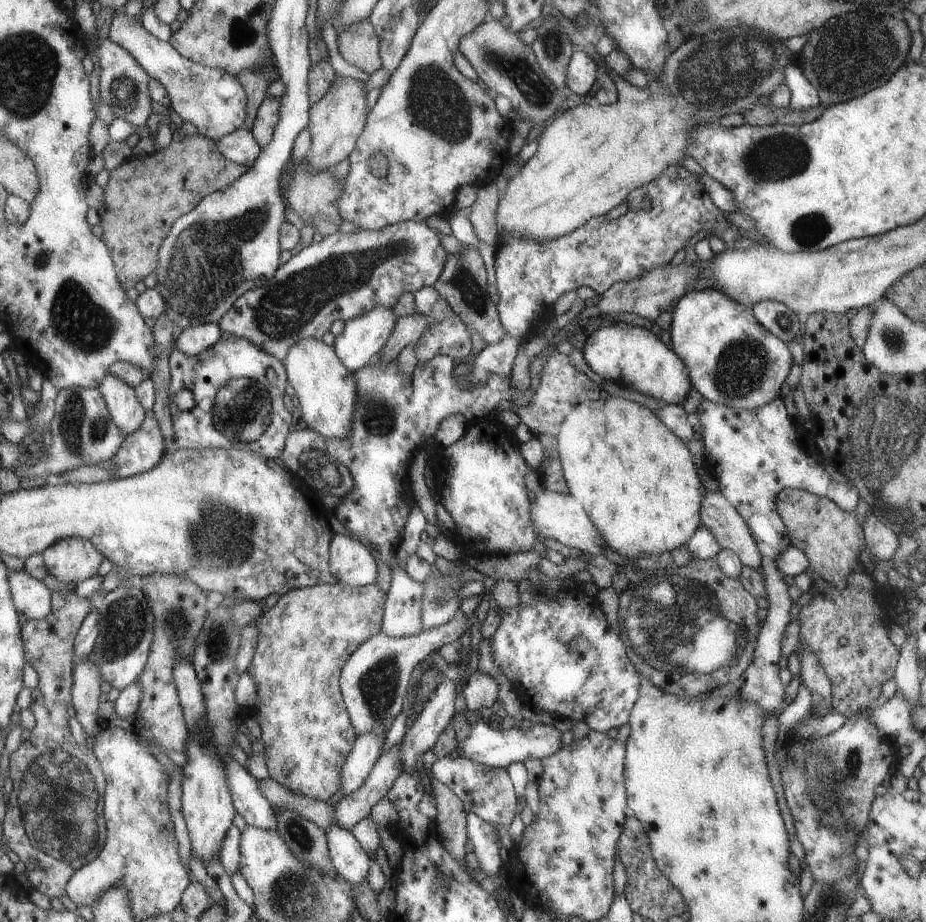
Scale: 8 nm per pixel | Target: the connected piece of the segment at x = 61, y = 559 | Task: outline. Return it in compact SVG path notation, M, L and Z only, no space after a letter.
M69 537L42 552L50 574L61 582L83 582L99 572L104 554L83 537Z

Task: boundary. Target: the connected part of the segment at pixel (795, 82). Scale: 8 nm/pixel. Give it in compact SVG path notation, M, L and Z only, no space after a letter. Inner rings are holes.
M793 65L787 66L784 72L784 82L790 90L788 106L796 111L813 108L819 104L818 92L805 78L803 69Z

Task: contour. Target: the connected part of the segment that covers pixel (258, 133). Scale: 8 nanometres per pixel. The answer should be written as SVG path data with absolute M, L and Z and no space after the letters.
M265 96L259 103L256 115L252 120L249 130L255 142L262 149L272 139L273 129L280 119L279 97Z

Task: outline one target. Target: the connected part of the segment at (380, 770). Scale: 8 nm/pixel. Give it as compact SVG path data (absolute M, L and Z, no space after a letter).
M400 744L381 752L373 763L364 783L356 791L341 798L334 806L334 824L351 830L352 826L370 814L371 807L391 788L402 770Z

